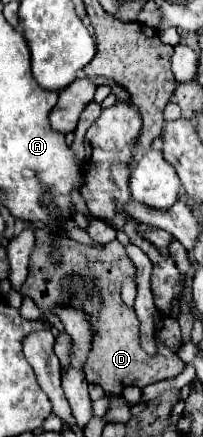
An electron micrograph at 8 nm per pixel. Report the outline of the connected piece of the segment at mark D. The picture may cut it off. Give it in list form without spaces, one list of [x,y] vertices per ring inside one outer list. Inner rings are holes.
[[[38,229],[36,247],[28,267],[28,279],[20,289],[22,295],[34,299],[46,319],[52,319],[54,307],[74,307],[86,313],[94,335],[82,371],[88,383],[100,385],[108,395],[122,395],[122,389],[126,385],[136,385],[142,389],[150,383],[156,383],[158,379],[178,377],[186,367],[186,363],[158,339],[156,355],[148,355],[142,349],[140,321],[136,317],[136,311],[134,307],[128,307],[120,297],[120,287],[128,277],[136,279],[136,267],[128,259],[122,243],[112,241],[102,249],[96,249]],[[54,255],[58,257],[58,261],[50,259]]]

